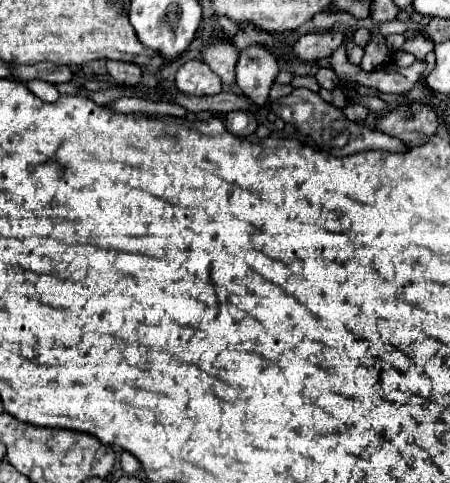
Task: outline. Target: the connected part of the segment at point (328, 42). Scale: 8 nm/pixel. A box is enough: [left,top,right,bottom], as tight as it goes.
[292,31,344,61]

